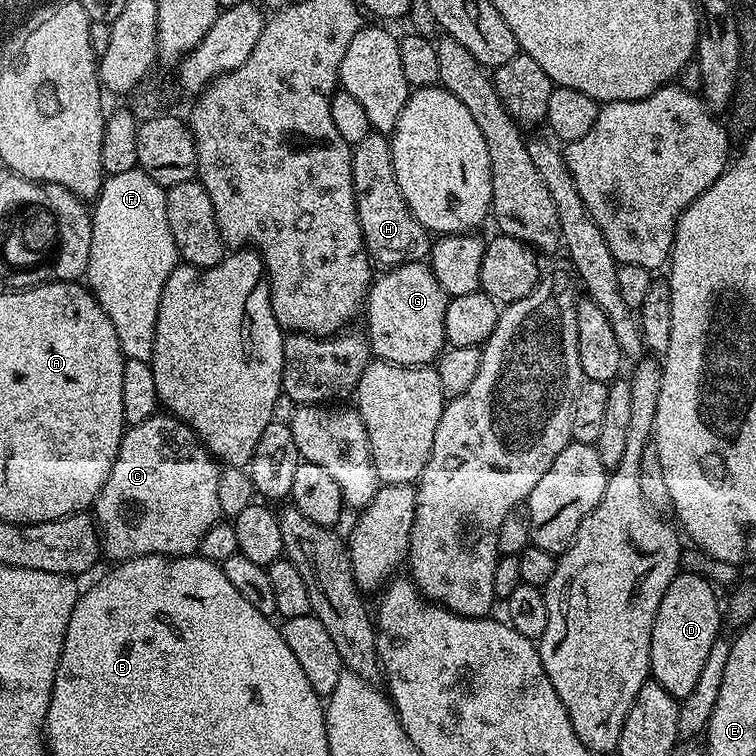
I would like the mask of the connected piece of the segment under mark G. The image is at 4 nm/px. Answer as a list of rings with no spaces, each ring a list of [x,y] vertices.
[[[427,263],[397,264],[385,272],[388,272],[385,276],[377,275],[372,281],[372,287],[368,289],[366,339],[371,355],[375,359],[401,364],[407,368],[431,365],[446,347],[444,330],[449,297],[445,296],[442,286],[438,286],[438,280],[434,278],[432,269]]]

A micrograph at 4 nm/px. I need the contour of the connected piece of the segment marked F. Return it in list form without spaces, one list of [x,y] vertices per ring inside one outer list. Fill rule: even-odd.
[[[138,166],[134,170],[126,170],[126,174],[114,174],[105,179],[100,186],[100,195],[95,197],[91,214],[92,237],[86,273],[87,287],[102,306],[106,318],[110,318],[125,357],[129,360],[151,361],[158,302],[162,298],[166,280],[178,263],[174,234],[170,234],[170,218],[166,218],[166,190]]]

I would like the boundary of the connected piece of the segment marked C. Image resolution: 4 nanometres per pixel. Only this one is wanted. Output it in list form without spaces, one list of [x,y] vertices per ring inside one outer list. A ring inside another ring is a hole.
[[[157,414],[125,431],[114,458],[110,478],[102,486],[94,505],[94,519],[102,541],[102,552],[112,562],[135,556],[190,556],[199,549],[210,526],[221,519],[218,506],[220,468],[211,452],[189,424],[171,414]]]

